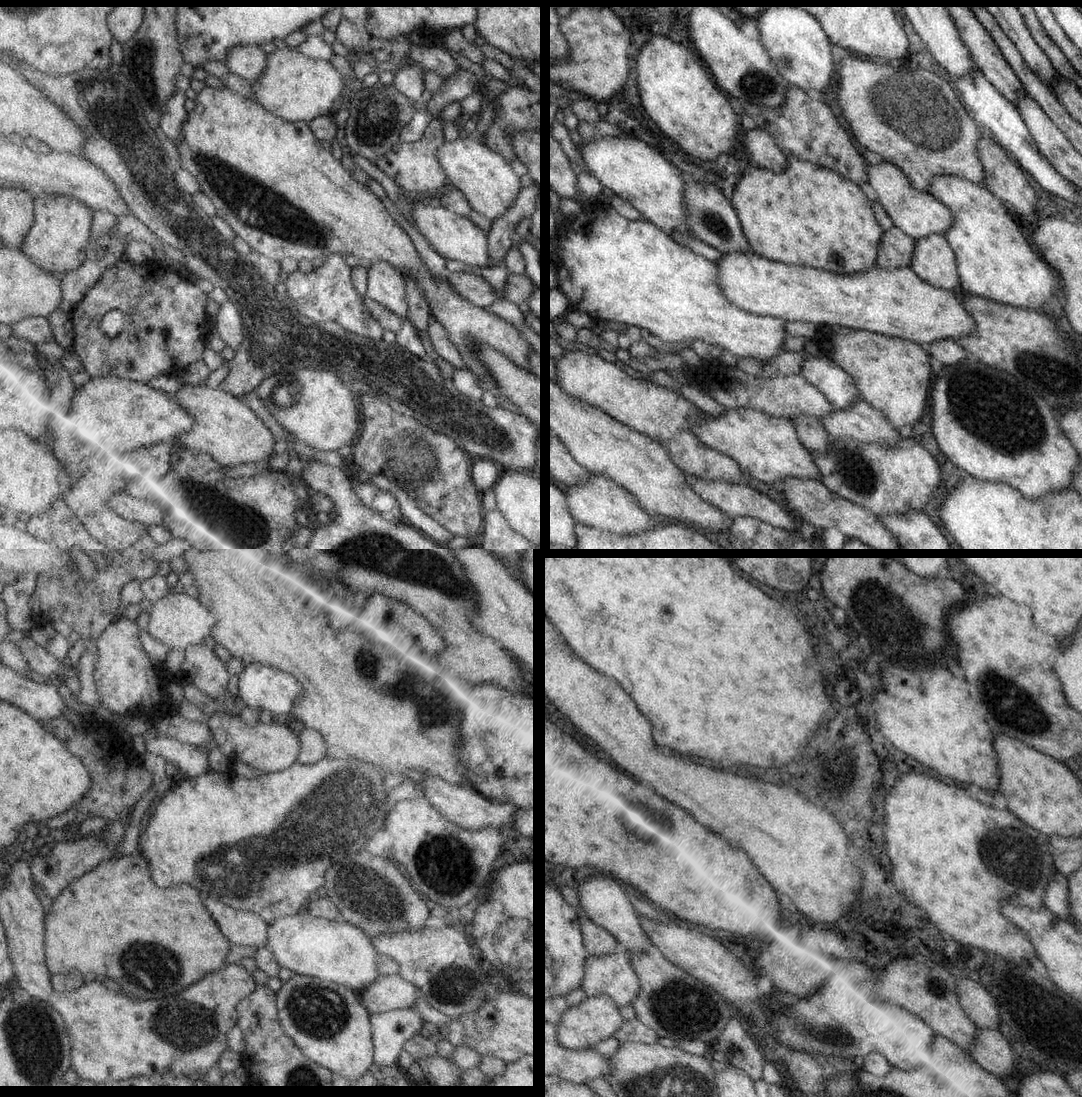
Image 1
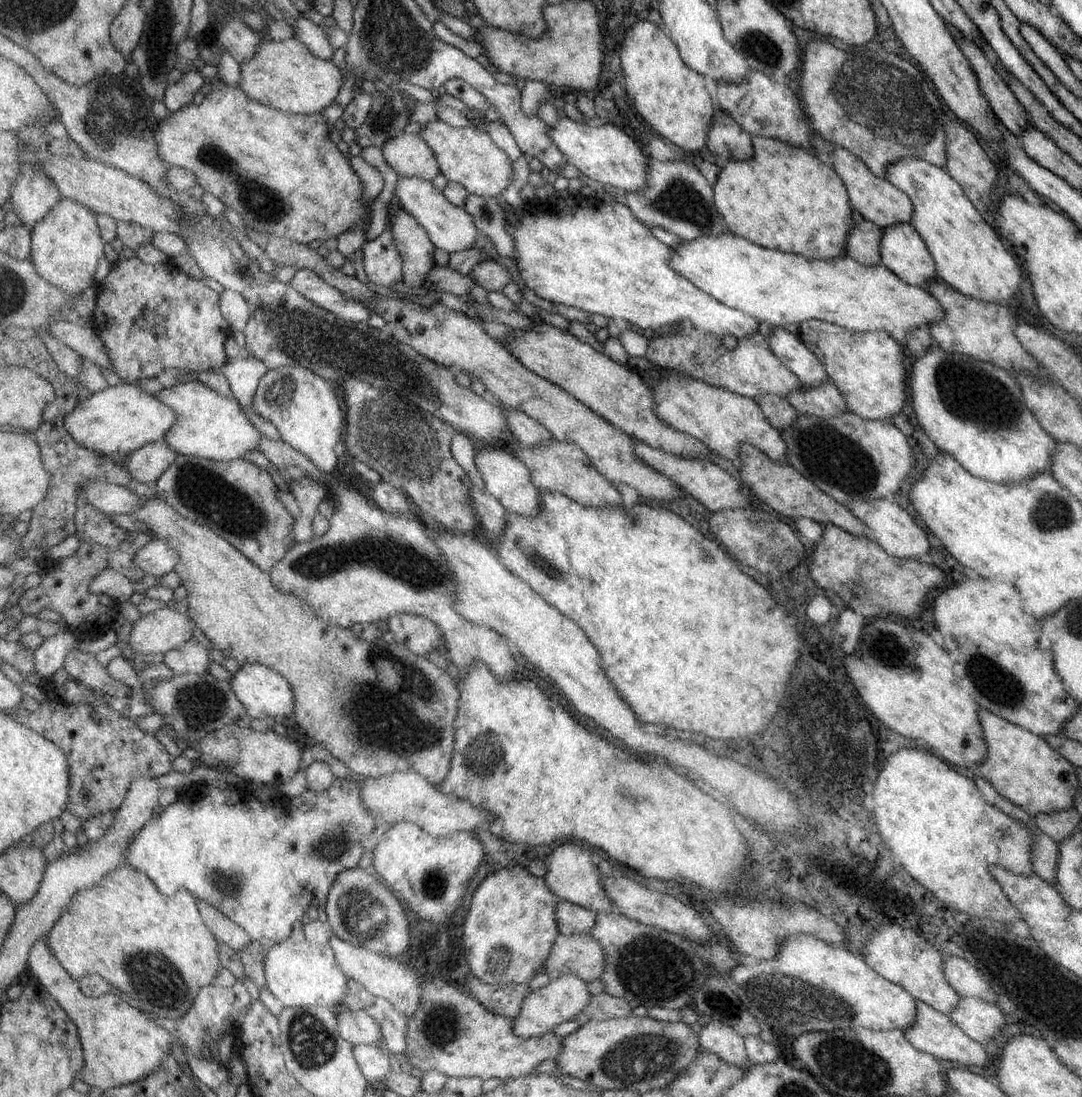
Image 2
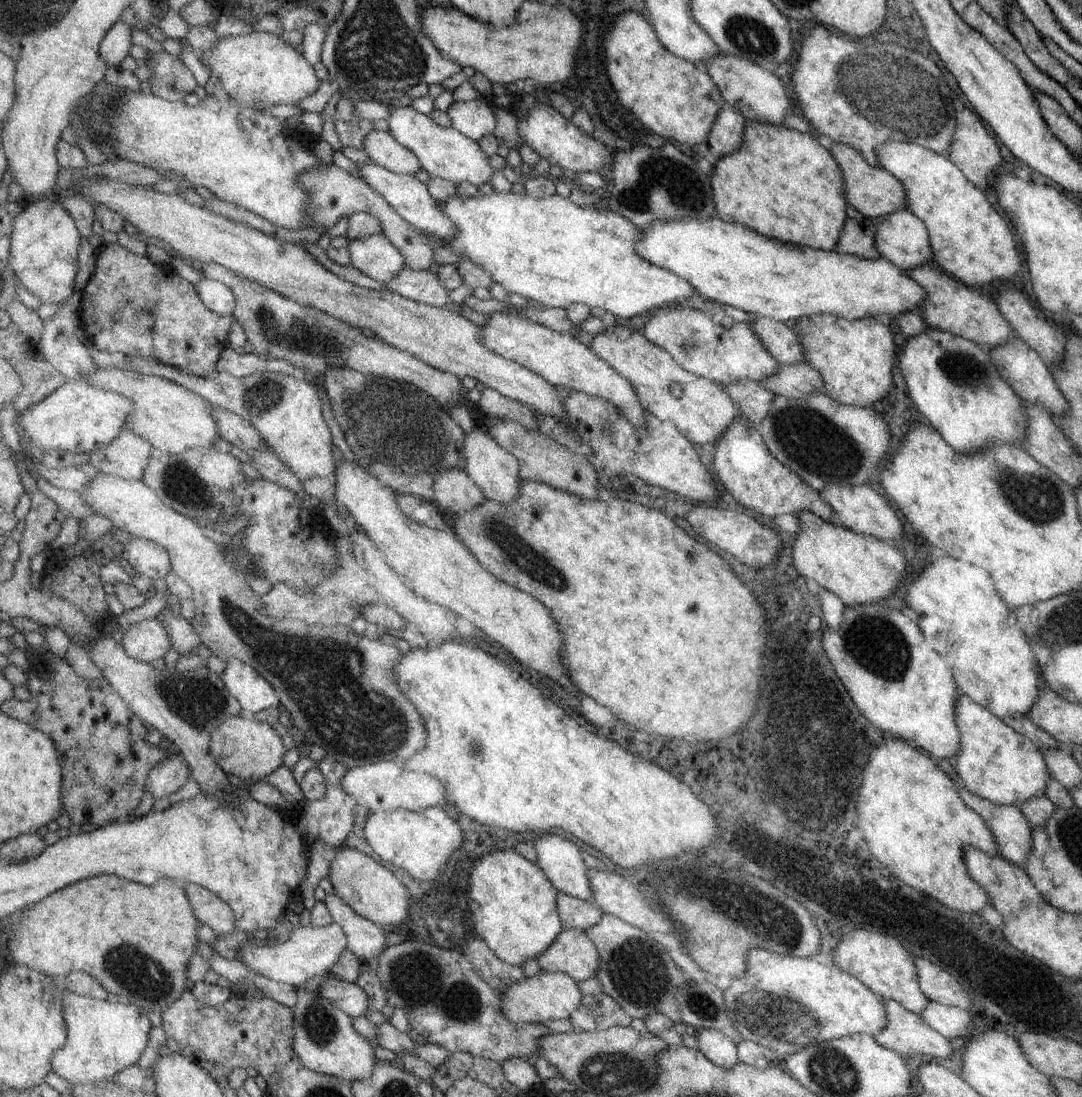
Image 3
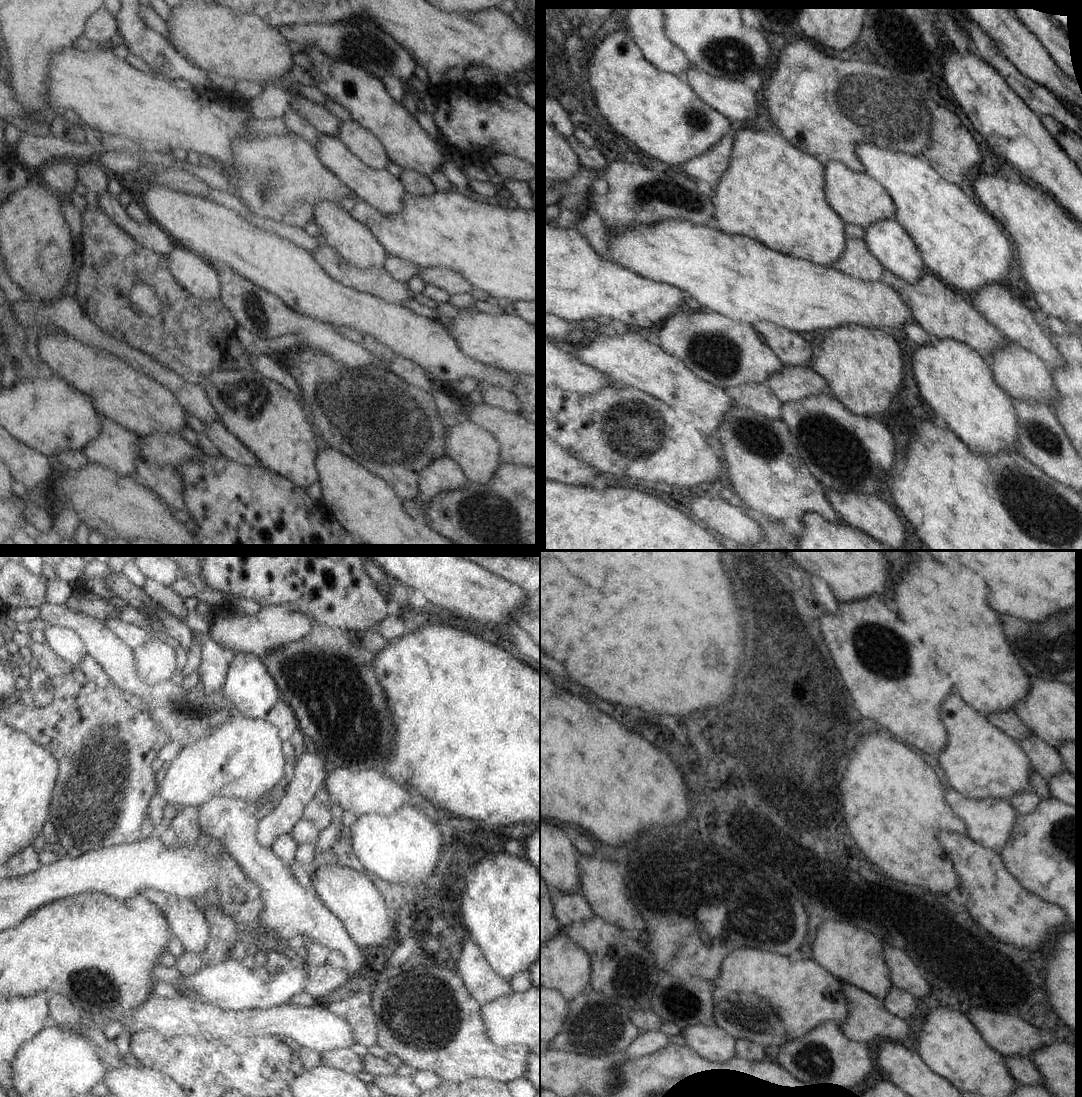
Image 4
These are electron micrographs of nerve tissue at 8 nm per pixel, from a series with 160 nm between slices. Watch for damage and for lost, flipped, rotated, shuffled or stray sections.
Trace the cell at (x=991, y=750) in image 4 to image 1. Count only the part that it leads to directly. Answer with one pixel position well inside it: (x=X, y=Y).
(x=1039, y=789)

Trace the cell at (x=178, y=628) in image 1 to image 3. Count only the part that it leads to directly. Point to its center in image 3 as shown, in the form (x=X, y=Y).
(x=149, y=640)

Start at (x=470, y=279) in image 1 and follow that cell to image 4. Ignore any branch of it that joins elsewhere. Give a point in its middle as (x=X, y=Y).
(x=374, y=281)

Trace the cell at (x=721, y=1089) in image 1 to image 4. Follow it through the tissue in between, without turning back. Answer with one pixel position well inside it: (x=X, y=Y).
(x=711, y=1043)

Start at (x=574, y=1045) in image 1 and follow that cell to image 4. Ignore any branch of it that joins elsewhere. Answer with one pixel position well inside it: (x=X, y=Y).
(x=528, y=1018)

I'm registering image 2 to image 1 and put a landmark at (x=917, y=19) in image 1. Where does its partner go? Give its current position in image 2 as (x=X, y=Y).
(x=891, y=15)

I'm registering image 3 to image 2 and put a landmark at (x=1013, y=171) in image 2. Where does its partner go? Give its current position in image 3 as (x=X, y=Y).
(x=1035, y=169)

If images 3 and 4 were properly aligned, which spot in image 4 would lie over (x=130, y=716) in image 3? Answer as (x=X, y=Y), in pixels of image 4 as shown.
(x=144, y=733)

